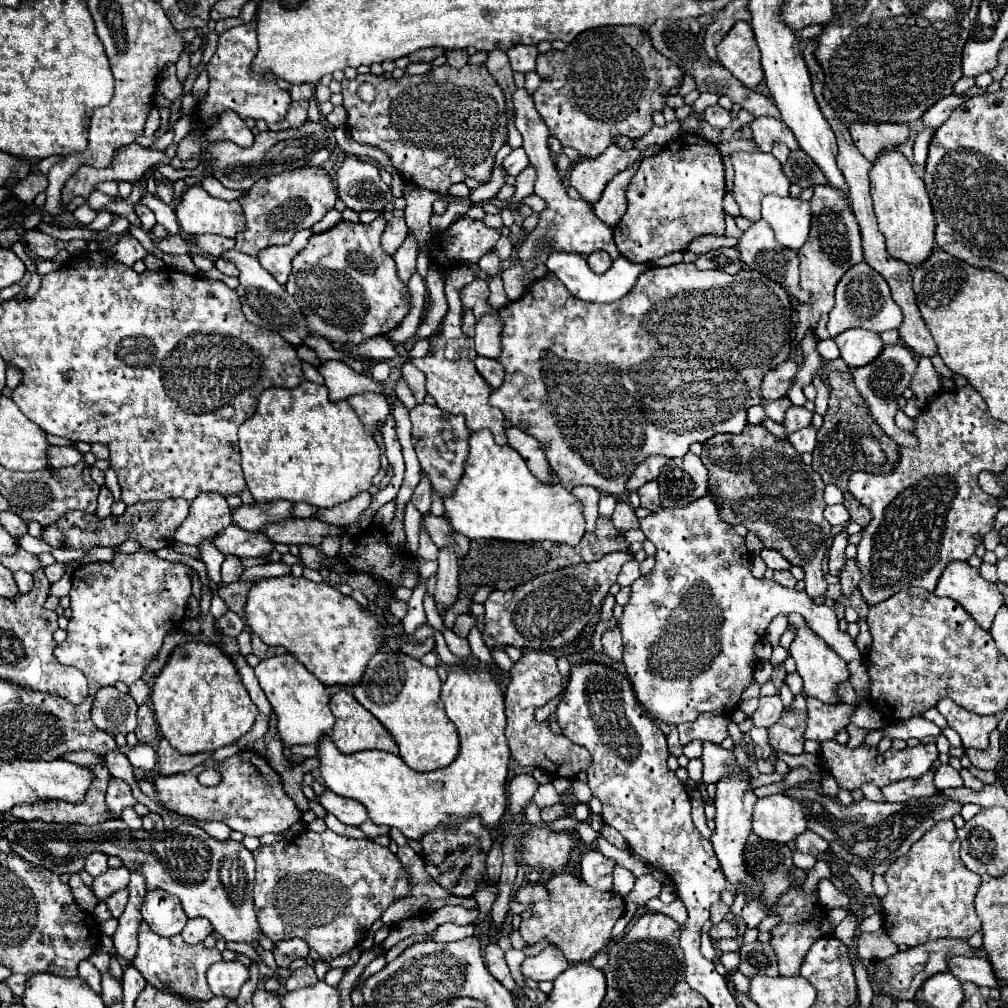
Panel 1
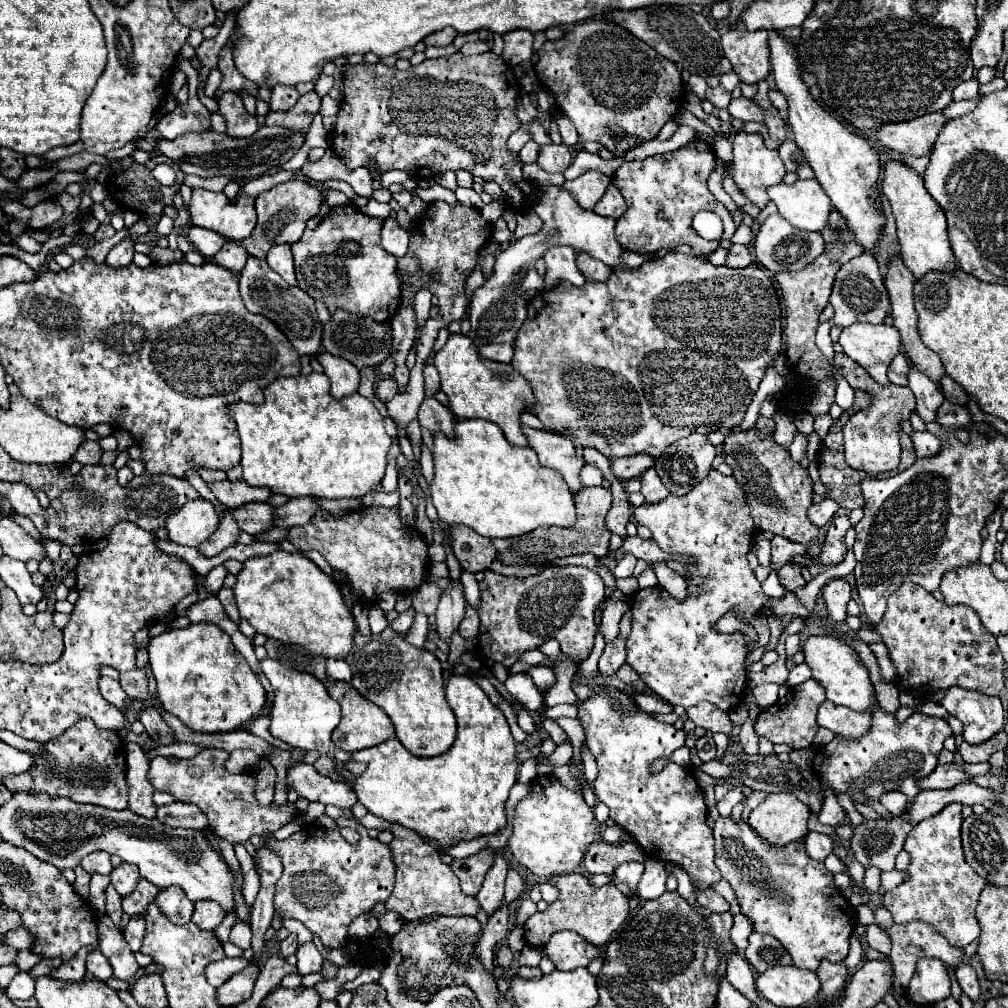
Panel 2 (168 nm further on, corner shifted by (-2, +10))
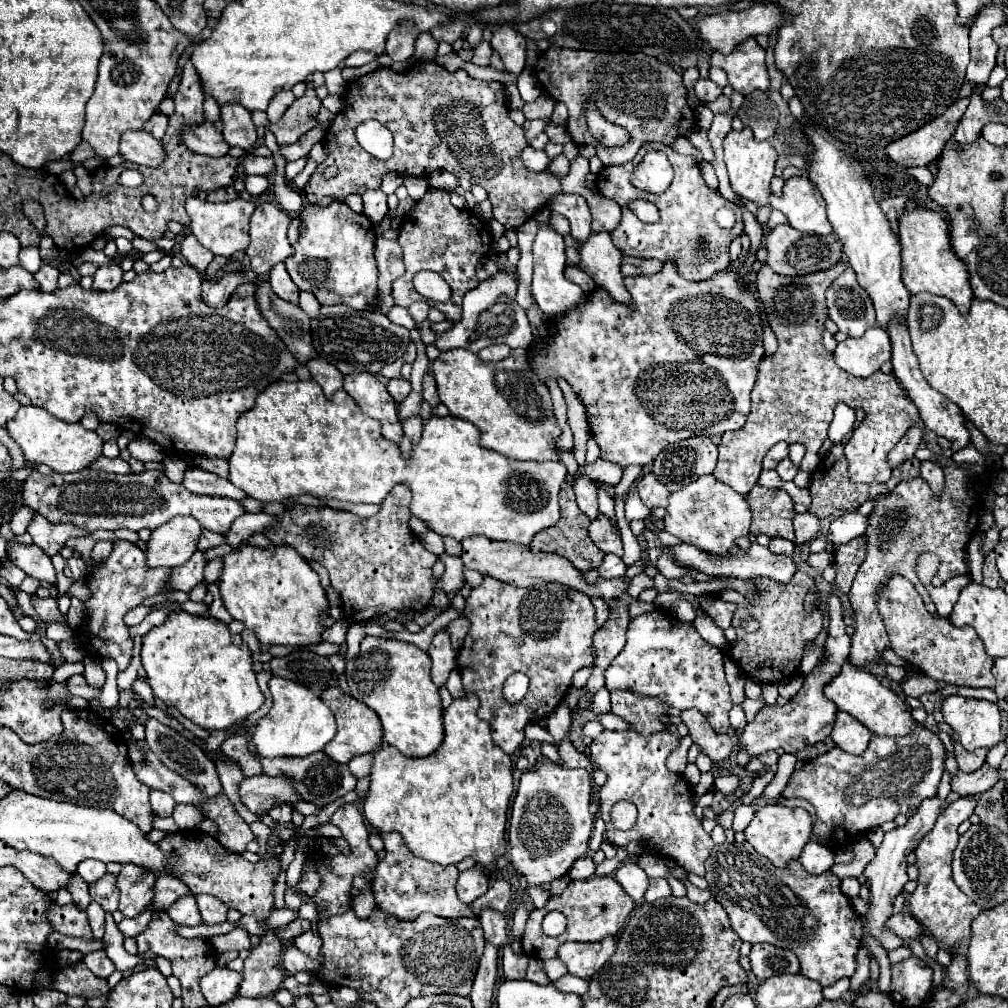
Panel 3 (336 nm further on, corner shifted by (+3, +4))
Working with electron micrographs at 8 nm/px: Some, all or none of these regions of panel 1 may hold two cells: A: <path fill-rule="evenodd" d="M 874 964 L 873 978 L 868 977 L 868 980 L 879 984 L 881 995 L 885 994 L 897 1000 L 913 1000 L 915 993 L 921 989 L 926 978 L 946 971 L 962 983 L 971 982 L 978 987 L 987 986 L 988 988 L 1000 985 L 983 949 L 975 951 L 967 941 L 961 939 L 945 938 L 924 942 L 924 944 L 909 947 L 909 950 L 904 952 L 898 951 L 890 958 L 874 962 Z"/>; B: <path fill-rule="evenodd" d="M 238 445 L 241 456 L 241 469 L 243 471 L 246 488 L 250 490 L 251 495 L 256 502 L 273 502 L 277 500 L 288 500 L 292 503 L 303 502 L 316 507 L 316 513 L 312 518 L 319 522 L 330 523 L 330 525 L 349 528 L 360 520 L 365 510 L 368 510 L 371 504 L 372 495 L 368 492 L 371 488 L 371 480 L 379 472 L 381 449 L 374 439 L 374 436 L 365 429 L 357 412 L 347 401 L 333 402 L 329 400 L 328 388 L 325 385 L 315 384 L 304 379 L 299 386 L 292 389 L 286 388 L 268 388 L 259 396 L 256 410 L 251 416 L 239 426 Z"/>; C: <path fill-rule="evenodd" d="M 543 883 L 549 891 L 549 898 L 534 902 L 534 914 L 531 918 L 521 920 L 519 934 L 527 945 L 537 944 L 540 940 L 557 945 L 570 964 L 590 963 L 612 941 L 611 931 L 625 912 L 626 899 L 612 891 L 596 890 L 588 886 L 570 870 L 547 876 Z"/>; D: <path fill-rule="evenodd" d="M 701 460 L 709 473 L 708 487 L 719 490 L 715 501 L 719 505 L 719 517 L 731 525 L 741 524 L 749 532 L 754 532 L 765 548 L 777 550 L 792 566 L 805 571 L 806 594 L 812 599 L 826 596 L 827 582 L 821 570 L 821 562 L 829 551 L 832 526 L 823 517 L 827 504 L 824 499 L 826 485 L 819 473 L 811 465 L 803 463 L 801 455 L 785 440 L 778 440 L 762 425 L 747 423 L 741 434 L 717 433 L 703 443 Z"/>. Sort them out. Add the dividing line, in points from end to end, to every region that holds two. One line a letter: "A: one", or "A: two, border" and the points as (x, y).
A: two, border (985, 957), (976, 954), (952, 955), (946, 961), (948, 970)
B: two, border (367, 491), (362, 491), (351, 499), (331, 507), (316, 509)
C: one
D: one

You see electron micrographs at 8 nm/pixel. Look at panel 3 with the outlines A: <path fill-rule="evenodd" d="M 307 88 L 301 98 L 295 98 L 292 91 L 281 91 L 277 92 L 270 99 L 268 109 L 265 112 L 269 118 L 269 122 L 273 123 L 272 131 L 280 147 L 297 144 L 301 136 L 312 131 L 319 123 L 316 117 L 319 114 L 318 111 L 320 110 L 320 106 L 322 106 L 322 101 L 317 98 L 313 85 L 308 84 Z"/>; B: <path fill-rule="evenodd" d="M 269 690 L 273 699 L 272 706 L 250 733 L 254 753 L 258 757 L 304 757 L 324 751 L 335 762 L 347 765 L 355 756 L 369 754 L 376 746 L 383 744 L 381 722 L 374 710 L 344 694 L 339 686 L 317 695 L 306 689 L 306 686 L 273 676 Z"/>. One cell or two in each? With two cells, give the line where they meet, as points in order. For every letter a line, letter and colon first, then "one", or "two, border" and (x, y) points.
A: two, border (296, 98), (285, 112), (273, 124)
B: two, border (319, 695), (321, 701), (331, 712), (336, 725), (335, 733), (323, 750)

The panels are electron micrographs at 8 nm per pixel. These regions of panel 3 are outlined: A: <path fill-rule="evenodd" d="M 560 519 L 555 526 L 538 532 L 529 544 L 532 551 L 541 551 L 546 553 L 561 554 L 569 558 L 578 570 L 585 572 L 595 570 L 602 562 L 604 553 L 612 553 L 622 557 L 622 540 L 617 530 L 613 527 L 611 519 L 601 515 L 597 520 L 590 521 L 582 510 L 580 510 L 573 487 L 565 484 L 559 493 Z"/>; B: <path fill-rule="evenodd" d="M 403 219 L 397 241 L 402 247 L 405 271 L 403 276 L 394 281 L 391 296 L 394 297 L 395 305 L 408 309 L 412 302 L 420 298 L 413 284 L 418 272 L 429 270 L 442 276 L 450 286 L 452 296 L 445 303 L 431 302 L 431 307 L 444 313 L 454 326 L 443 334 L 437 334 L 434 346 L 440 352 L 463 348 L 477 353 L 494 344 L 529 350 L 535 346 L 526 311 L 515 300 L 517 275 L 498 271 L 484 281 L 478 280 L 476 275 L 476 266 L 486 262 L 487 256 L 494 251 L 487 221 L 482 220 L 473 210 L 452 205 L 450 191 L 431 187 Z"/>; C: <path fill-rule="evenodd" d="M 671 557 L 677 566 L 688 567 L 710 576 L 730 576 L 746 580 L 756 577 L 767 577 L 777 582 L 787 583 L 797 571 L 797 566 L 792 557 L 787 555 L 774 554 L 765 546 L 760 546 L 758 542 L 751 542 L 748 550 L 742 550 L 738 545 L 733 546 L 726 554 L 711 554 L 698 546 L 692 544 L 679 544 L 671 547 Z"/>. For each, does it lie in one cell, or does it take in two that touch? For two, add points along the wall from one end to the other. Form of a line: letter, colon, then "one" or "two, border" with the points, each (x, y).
A: two, border (591, 521), (587, 526), (589, 538), (604, 552)
B: two, border (481, 281), (463, 296), (461, 315), (453, 322)
C: one

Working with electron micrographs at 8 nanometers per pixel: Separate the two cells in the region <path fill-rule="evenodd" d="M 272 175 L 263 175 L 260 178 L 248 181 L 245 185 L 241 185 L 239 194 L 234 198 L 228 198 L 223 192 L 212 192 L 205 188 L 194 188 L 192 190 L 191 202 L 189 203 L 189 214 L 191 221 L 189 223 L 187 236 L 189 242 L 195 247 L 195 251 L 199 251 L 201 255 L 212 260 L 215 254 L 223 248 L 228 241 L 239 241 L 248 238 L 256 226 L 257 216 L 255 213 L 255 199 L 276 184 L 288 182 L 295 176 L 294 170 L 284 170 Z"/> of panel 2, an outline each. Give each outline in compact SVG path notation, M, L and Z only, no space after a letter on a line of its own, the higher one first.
M284 170L272 175L263 175L260 178L248 181L245 185L241 185L239 194L234 198L228 198L223 192L212 192L205 188L194 188L192 190L191 202L189 203L189 214L191 221L189 225L207 228L207 230L214 230L221 236L225 237L227 241L239 241L248 238L256 226L257 216L255 213L255 199L261 194L276 184L288 182L295 176L294 170Z
M189 225L187 229L188 233L185 235L195 247L195 251L199 251L208 260L212 260L215 254L228 242L225 237L218 232L214 232L214 230L207 230L207 228L193 225Z

